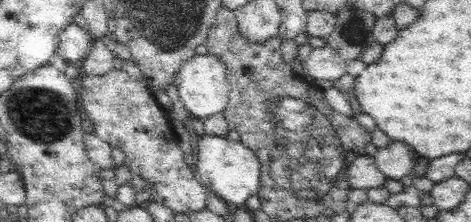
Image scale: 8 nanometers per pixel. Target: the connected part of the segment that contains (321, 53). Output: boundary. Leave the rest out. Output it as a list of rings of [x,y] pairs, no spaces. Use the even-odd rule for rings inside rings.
[[[330,45],[312,50],[305,61],[305,76],[313,78],[316,83],[327,85],[347,74],[349,62],[340,57]]]

